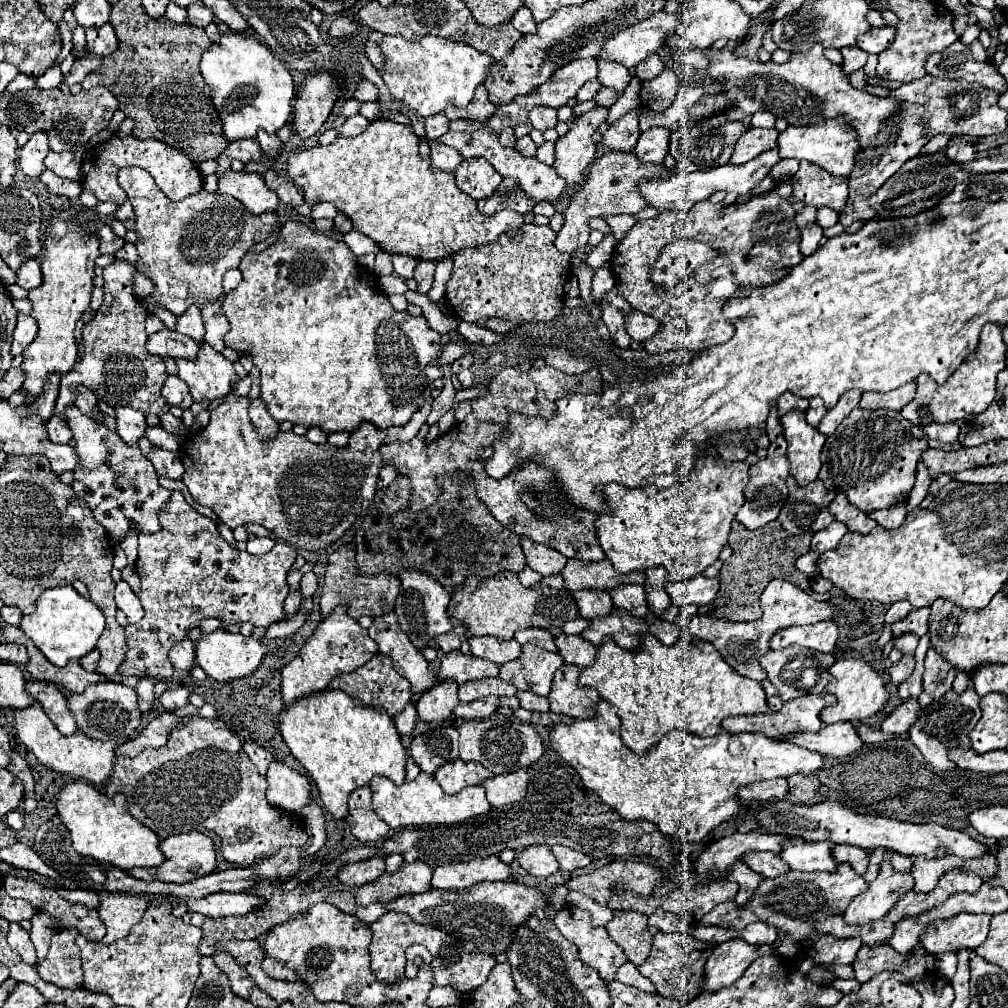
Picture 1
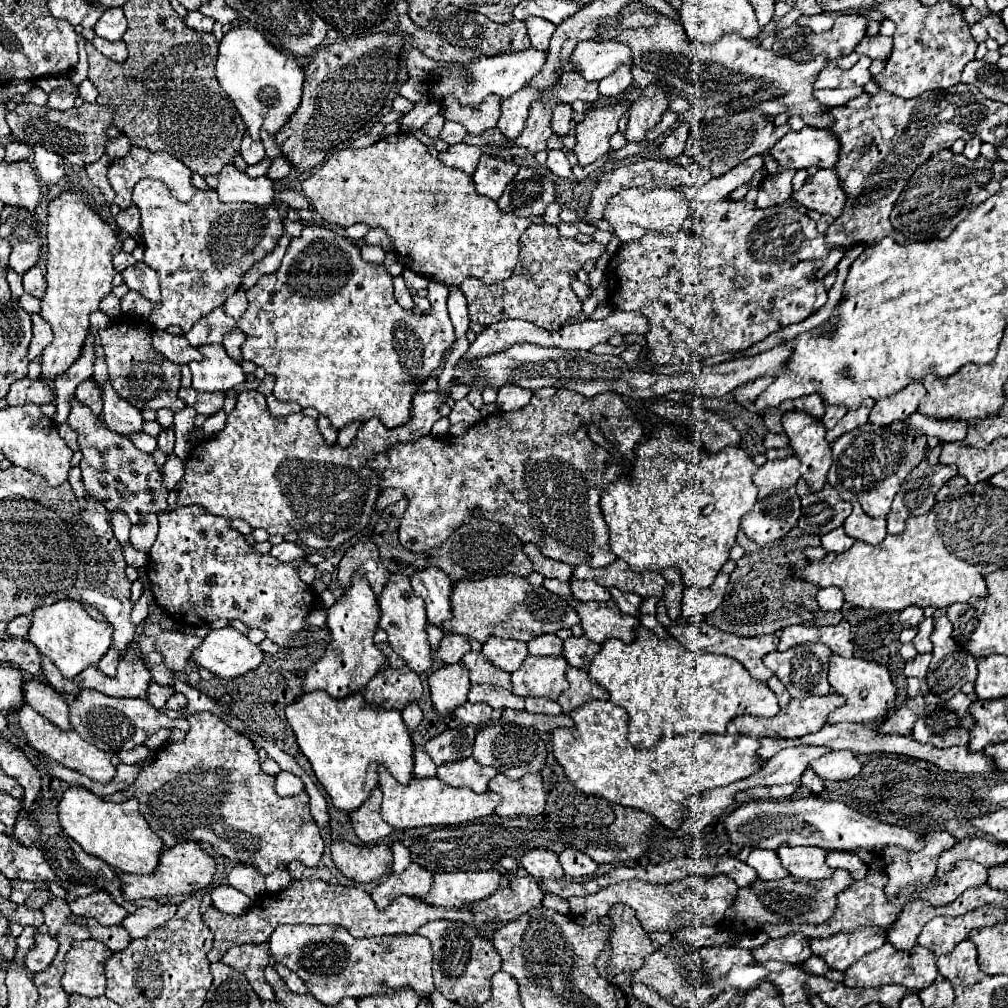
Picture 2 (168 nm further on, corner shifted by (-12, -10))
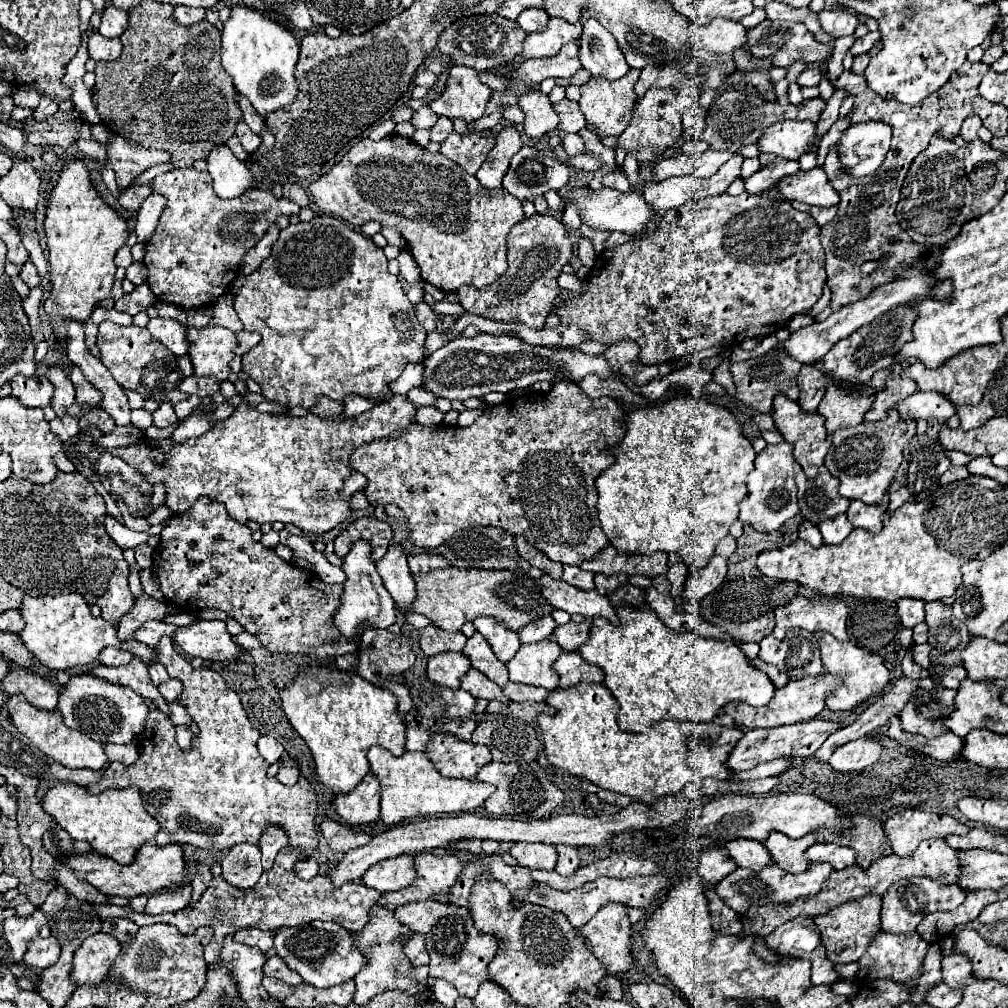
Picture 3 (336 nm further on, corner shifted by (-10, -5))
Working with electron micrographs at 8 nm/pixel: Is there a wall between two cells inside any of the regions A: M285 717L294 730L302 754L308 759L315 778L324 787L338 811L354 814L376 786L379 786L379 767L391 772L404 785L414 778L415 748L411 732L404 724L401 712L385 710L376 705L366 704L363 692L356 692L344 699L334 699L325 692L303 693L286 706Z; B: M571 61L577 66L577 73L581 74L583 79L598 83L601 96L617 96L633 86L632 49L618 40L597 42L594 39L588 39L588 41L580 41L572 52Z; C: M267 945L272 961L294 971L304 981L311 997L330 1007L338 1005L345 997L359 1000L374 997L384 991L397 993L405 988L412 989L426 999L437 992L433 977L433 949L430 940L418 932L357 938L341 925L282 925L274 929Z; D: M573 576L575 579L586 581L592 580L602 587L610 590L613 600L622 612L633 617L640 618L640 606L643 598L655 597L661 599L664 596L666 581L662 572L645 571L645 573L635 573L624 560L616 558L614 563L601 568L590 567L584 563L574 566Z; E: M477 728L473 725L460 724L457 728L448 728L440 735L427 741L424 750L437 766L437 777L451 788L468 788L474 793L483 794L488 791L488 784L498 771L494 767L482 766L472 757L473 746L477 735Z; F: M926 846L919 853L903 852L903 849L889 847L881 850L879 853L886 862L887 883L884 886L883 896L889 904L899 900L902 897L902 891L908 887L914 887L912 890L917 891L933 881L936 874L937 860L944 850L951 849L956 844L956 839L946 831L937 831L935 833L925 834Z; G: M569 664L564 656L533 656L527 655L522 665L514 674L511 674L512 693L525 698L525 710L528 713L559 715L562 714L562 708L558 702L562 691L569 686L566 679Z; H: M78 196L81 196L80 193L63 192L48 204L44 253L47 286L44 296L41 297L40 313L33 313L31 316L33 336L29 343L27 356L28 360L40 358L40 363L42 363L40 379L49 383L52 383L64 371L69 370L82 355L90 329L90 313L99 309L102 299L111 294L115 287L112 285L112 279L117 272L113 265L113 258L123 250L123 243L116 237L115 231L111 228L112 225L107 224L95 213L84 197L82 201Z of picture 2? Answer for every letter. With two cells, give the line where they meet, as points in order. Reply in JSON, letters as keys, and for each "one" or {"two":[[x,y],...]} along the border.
{"A":"one","B":{"two":[[630,68],[625,64],[621,64],[609,75],[596,81]]},"C":"one","D":{"two":[[609,588],[617,587],[624,592],[635,592],[643,597]]},"E":{"two":[[471,757],[453,760],[437,766]]},"F":"one","G":{"two":[[525,698],[527,696],[544,697],[556,702]]},"H":{"two":[[39,313],[49,325],[52,333],[52,338],[41,351],[40,357]]}}

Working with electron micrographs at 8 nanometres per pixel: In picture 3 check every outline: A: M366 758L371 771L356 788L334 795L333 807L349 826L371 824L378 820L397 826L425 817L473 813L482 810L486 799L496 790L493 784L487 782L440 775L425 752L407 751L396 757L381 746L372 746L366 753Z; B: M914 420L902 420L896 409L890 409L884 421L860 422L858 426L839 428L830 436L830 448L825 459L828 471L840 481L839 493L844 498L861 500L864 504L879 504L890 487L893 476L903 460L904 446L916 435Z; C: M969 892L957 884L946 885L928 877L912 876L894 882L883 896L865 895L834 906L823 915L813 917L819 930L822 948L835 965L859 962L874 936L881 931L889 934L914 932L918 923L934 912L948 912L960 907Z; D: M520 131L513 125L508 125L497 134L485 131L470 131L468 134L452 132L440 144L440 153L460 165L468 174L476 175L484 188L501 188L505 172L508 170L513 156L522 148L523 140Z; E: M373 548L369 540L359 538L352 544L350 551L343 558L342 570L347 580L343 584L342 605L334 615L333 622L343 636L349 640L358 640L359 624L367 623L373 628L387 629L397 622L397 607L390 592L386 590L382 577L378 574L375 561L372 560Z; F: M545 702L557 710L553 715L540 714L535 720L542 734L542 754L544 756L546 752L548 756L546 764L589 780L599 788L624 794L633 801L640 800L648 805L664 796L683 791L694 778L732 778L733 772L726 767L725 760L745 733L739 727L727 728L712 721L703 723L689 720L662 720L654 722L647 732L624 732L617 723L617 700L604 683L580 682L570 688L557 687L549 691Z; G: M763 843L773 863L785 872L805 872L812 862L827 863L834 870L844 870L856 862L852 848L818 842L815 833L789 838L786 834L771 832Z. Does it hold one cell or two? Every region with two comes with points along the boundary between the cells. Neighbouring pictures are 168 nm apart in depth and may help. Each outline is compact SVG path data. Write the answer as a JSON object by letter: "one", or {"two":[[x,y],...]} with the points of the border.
{"A":{"two":[[370,771],[377,778],[380,788],[379,816],[381,819]]},"B":"one","C":{"two":[[881,897],[879,919],[882,930]]},"D":{"two":[[496,134],[494,145],[475,172],[476,174]]},"E":"one","F":"one","G":{"two":[[817,841],[804,853],[804,856],[810,862]]}}

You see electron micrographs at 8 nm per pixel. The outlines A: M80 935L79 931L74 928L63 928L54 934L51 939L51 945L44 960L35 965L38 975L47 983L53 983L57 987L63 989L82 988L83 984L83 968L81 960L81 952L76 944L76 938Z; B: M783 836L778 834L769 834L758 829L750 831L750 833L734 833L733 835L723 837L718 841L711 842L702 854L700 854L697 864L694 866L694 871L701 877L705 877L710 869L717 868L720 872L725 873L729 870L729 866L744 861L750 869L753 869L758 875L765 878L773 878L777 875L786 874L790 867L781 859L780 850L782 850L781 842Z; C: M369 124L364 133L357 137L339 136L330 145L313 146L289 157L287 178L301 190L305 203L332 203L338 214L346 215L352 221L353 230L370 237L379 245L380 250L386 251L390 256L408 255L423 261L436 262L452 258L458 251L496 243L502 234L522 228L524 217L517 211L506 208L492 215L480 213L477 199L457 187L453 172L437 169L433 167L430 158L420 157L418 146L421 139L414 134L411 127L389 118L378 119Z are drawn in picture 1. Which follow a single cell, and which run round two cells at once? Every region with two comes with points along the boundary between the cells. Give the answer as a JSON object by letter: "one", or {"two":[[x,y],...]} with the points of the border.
{"A":"one","B":{"two":[[778,854],[770,850],[749,850],[741,860]]},"C":"one"}

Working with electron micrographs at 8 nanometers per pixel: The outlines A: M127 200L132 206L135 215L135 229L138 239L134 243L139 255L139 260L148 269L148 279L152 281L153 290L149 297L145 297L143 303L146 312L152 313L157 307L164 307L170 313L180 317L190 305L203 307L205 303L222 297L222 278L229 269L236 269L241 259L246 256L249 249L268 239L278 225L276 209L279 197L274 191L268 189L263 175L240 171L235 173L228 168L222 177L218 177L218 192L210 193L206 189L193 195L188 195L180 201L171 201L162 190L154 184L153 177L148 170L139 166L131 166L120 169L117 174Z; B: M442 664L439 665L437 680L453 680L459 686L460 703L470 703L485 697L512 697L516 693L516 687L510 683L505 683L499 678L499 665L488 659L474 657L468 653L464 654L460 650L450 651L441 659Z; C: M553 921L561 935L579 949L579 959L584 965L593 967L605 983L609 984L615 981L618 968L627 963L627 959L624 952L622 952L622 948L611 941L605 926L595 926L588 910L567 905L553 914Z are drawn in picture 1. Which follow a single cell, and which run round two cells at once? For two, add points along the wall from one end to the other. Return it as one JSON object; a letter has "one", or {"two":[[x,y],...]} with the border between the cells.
{"A":{"two":[[218,192],[233,196],[254,214],[259,214],[266,210],[274,211]]},"B":{"two":[[498,677],[468,680],[459,686]]},"C":"one"}

